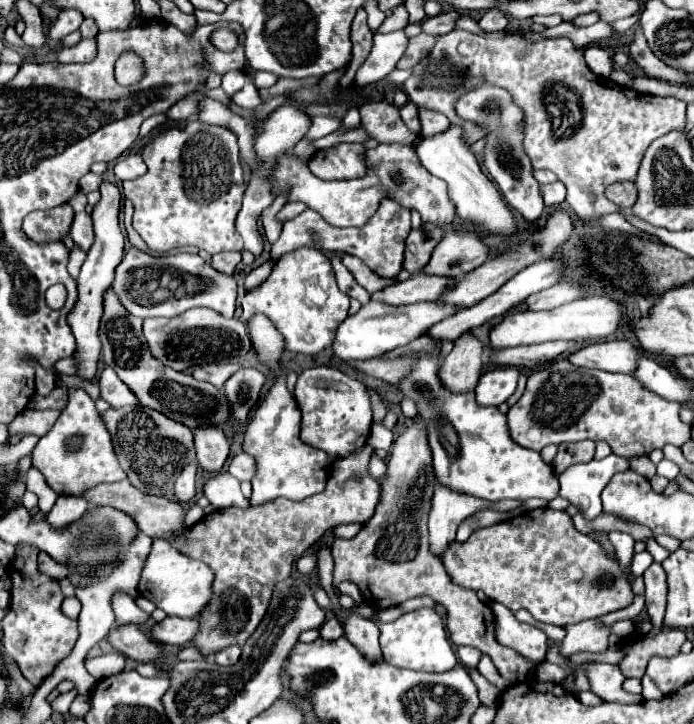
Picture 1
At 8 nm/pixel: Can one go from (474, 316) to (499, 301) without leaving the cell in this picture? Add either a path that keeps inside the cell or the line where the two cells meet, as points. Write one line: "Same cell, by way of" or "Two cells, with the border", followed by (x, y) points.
Same cell, by way of (488, 310)

